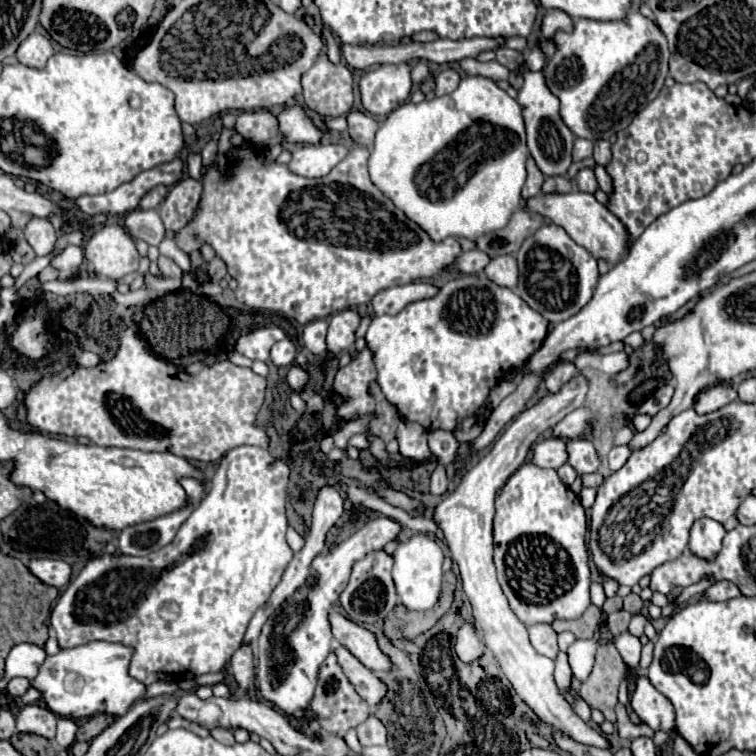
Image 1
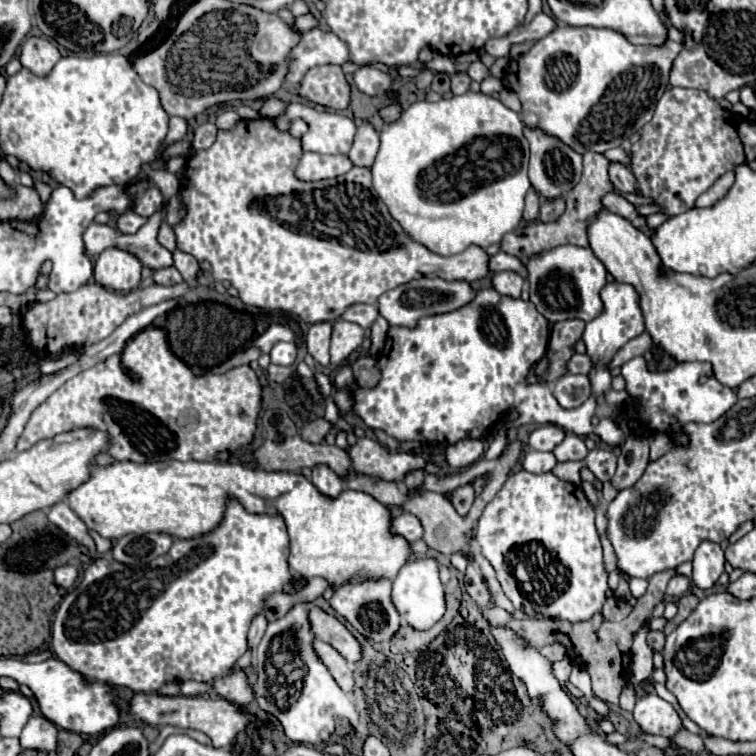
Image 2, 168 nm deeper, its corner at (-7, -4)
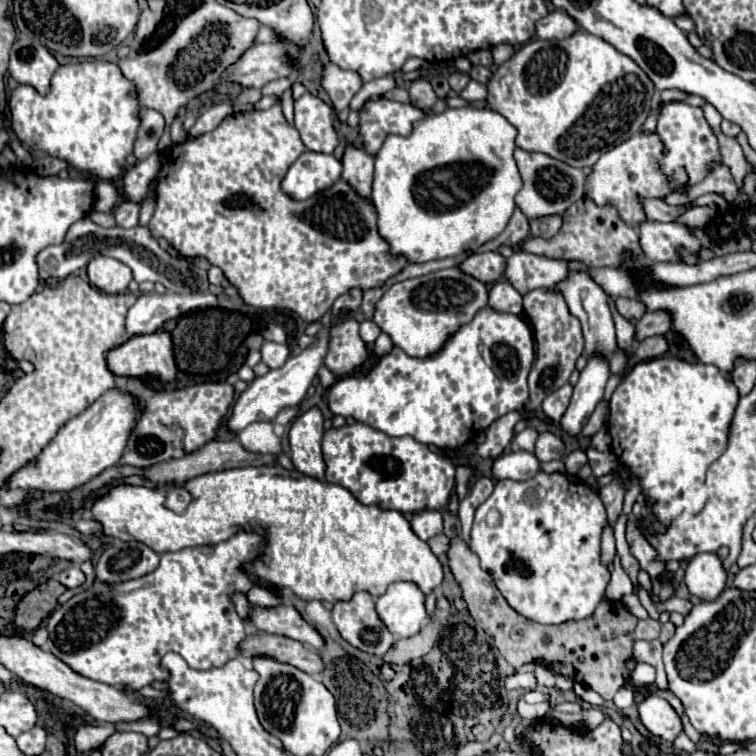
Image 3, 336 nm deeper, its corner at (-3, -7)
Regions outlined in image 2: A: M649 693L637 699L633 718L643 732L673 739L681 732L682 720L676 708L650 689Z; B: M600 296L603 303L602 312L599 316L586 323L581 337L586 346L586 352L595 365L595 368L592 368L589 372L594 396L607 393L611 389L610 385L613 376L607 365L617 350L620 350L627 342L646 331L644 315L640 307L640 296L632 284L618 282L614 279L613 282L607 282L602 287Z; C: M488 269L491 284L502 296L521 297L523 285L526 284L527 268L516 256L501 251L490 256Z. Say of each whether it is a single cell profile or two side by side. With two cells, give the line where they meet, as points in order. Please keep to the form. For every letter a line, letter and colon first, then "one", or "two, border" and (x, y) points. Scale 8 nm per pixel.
A: one
B: one
C: two, border (490, 274), (500, 270), (512, 270), (524, 277)

